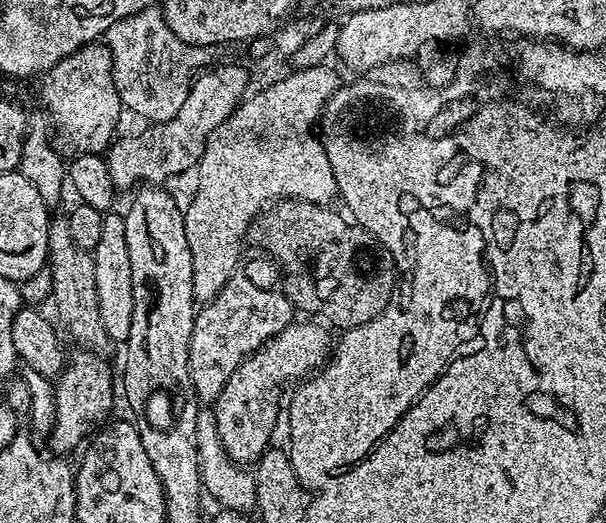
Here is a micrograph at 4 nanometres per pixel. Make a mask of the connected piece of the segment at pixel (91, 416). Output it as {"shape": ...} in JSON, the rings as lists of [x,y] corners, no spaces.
{"shape":[[[83,349],[75,350],[75,352],[73,356],[72,354],[69,356],[55,384],[55,424],[49,435],[48,444],[55,452],[53,454],[58,457],[69,456],[68,453],[72,452],[93,431],[94,427],[109,415],[114,403],[114,379],[109,365],[95,352]]]}

